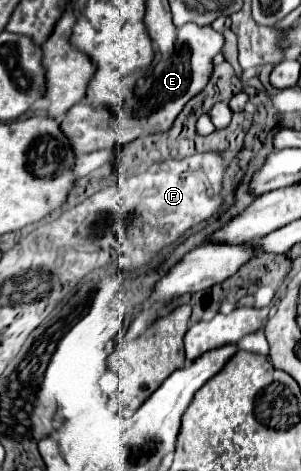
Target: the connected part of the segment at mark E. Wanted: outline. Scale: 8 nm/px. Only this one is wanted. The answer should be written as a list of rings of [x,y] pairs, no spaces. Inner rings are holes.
[[[187,23],[177,29],[177,43],[169,59],[153,63],[147,73],[139,77],[133,89],[133,97],[121,107],[119,113],[111,113],[111,109],[103,105],[87,105],[87,101],[81,101],[67,111],[65,119],[61,121],[61,129],[71,139],[73,149],[77,153],[115,149],[117,145],[127,145],[153,131],[163,133],[171,129],[183,107],[207,87],[213,73],[213,57],[221,53],[223,45],[223,33],[215,31],[213,27],[199,27],[195,23]]]

